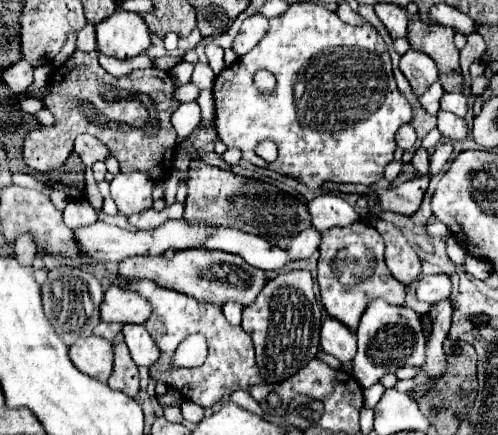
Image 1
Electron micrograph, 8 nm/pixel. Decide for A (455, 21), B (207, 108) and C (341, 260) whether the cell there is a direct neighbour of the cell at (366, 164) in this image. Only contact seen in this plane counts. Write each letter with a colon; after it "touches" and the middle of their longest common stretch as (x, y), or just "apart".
A: apart
B: touches (215, 105)
C: apart

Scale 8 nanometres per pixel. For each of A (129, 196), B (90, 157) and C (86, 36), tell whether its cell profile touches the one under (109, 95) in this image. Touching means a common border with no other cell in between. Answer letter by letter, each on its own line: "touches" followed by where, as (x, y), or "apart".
A: touches (139, 171)
B: touches (95, 137)
C: touches (85, 51)

